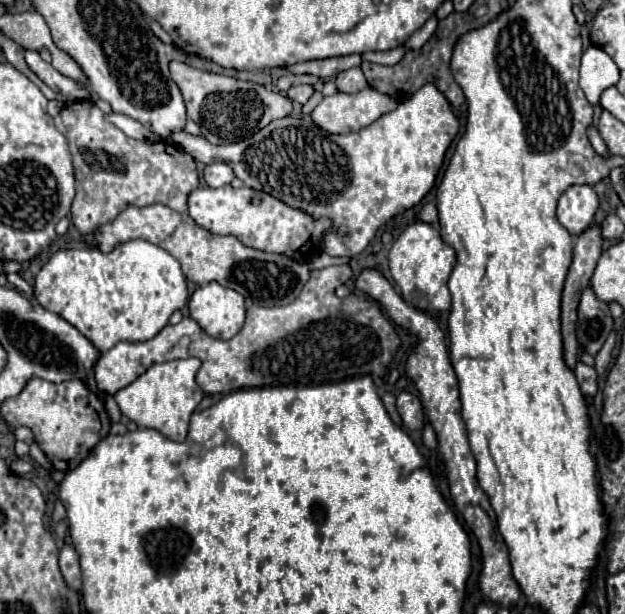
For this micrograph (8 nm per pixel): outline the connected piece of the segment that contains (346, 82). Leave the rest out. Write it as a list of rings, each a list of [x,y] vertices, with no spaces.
[[[349,68],[349,70],[337,74],[335,84],[337,84],[339,92],[355,94],[355,92],[361,92],[361,90],[367,86],[367,80],[365,80],[361,68]]]

